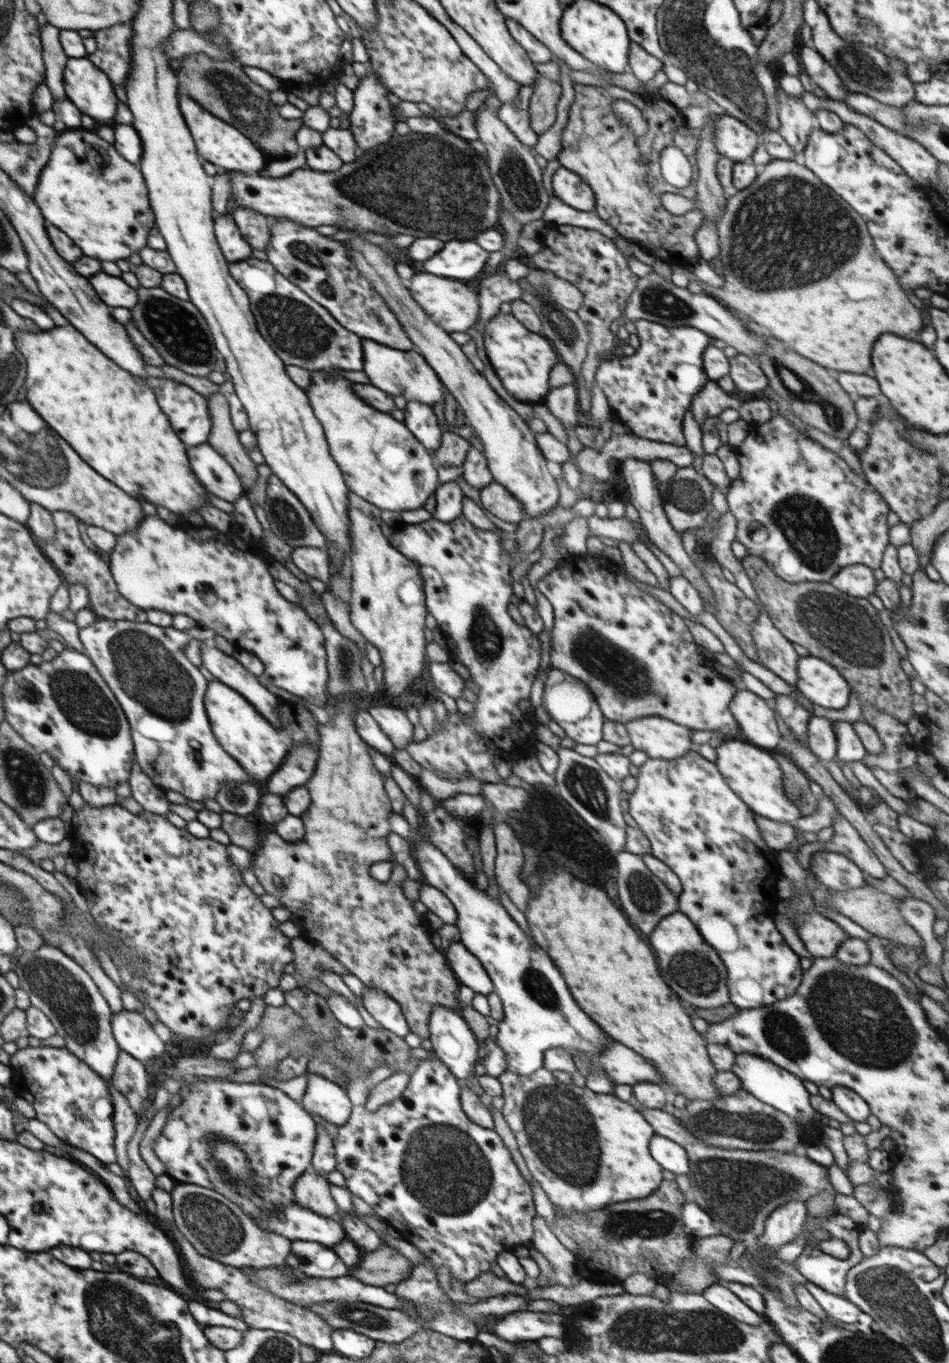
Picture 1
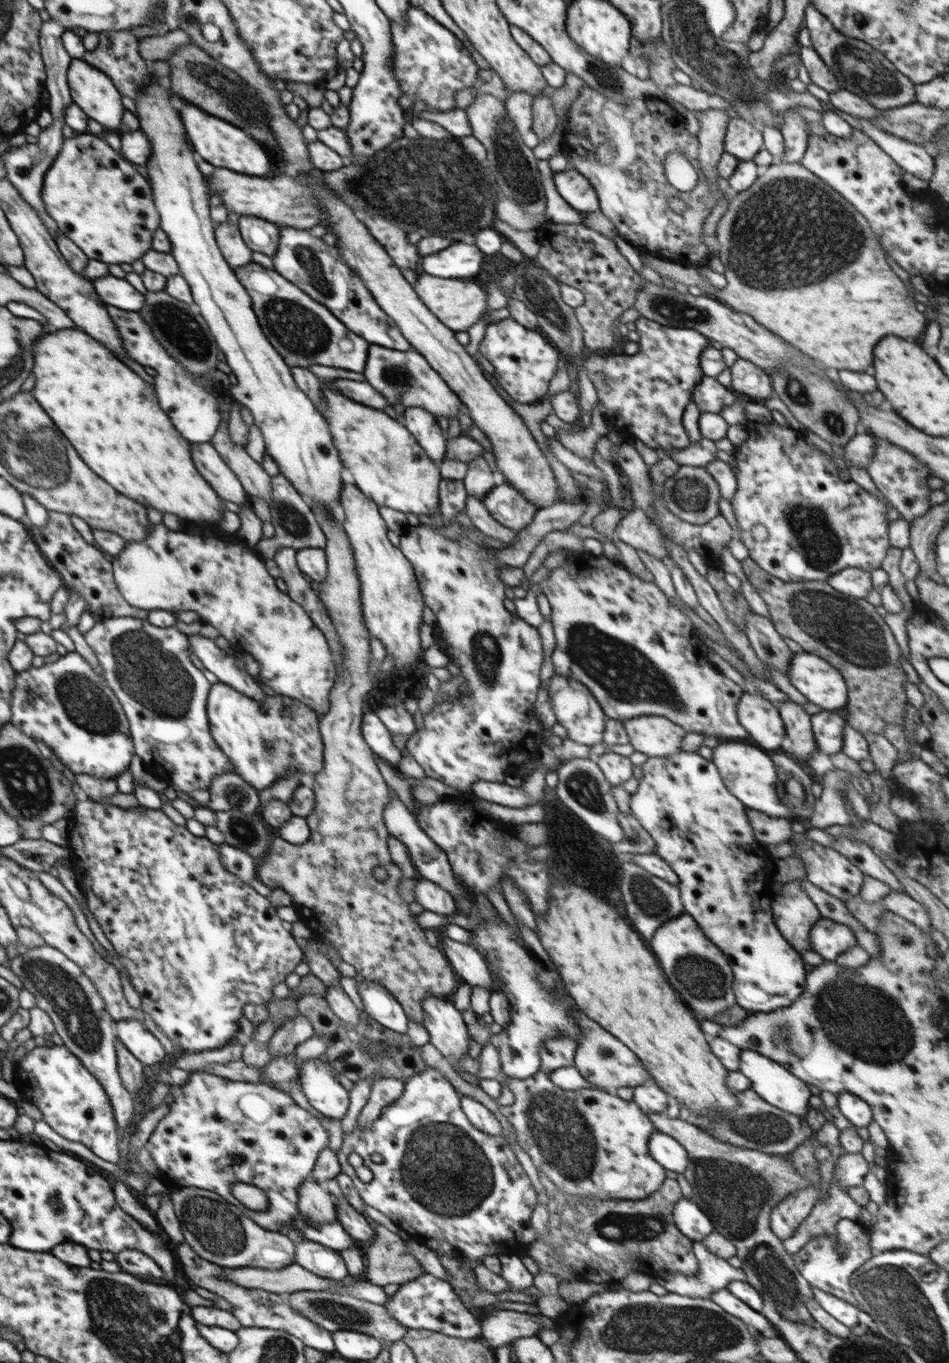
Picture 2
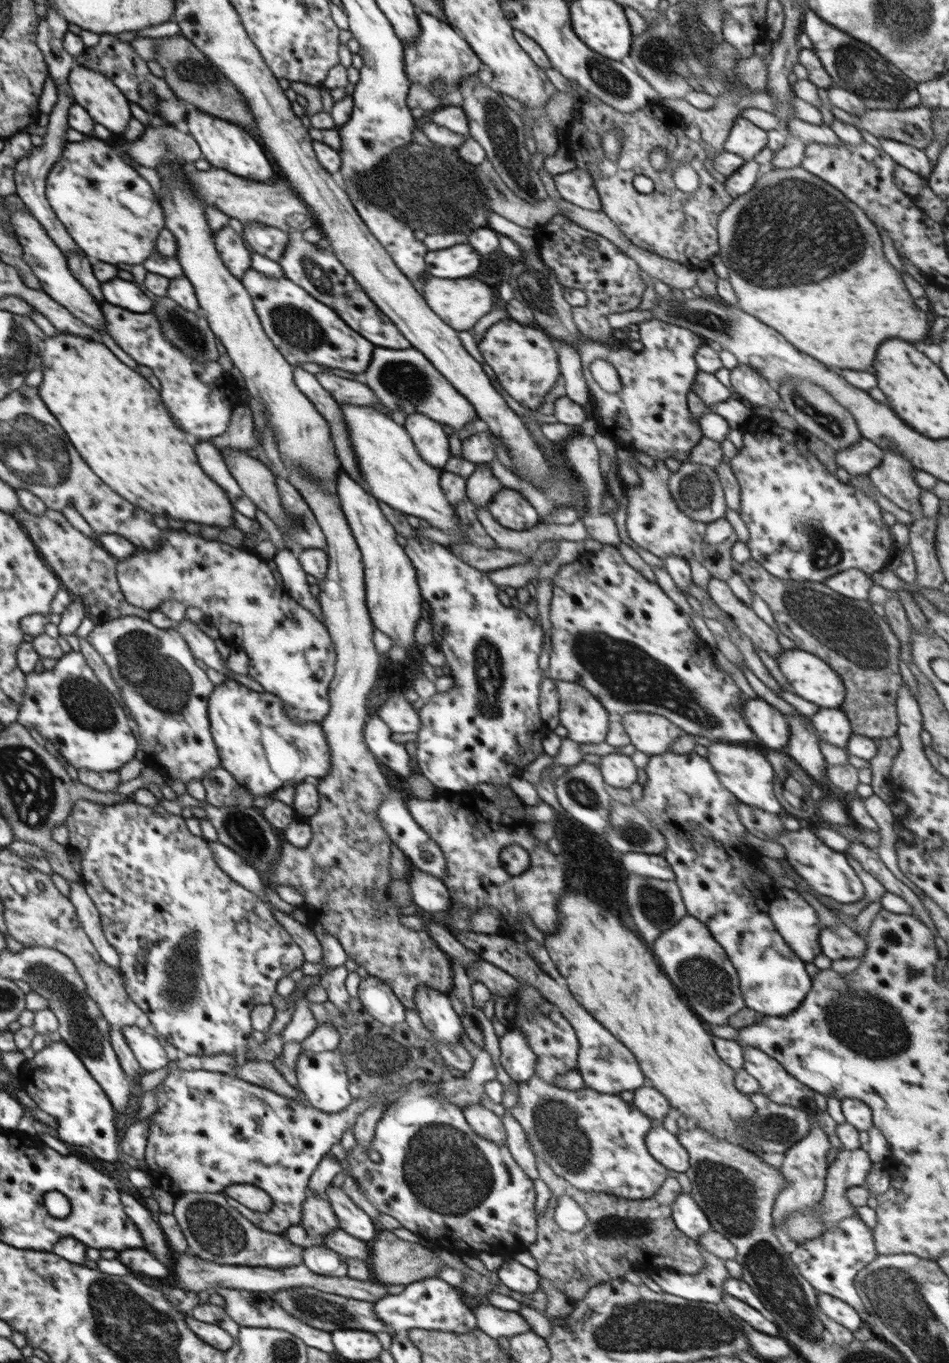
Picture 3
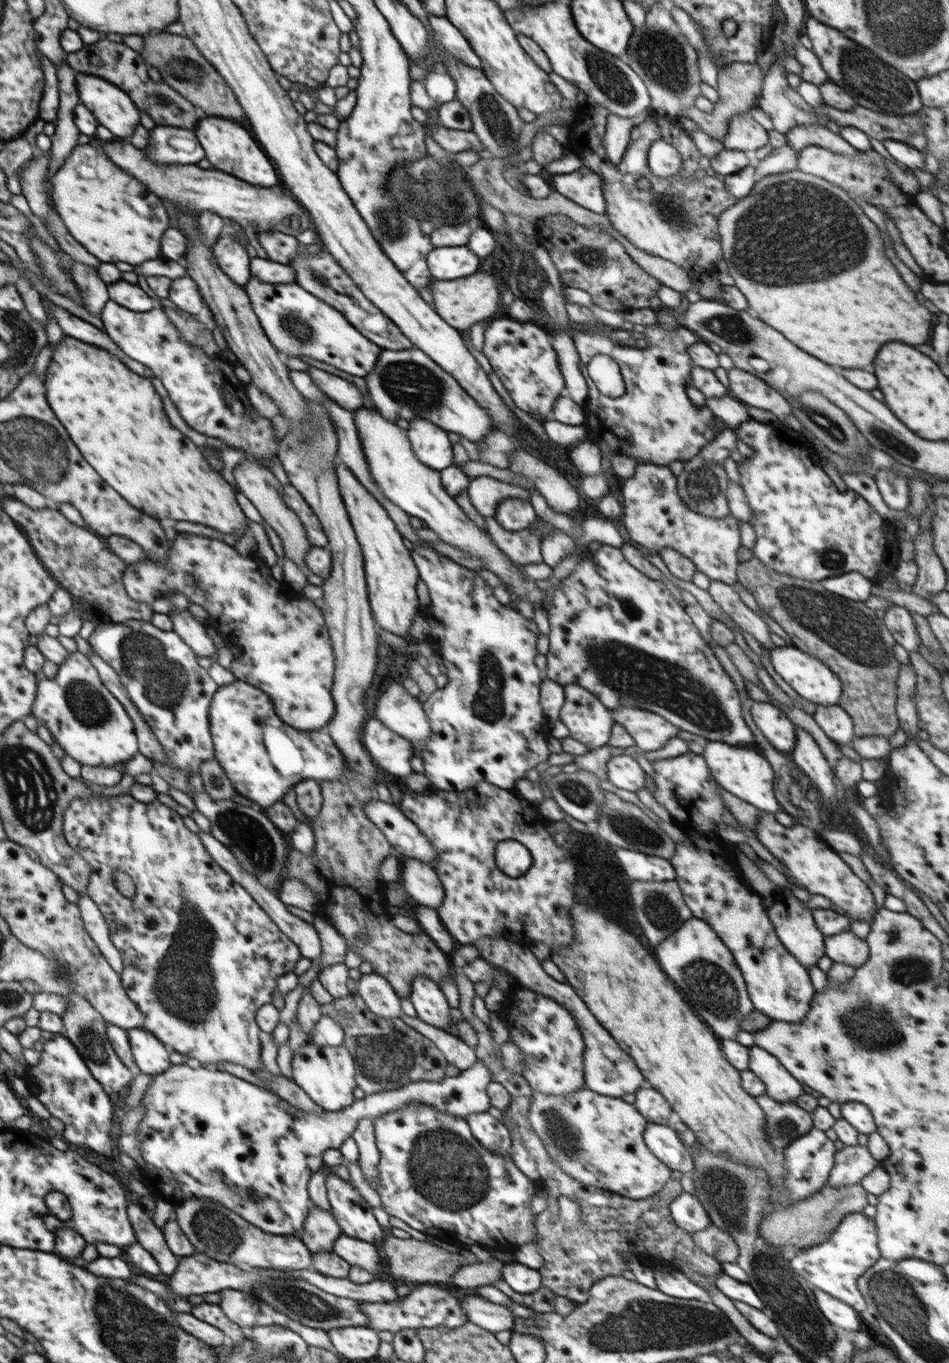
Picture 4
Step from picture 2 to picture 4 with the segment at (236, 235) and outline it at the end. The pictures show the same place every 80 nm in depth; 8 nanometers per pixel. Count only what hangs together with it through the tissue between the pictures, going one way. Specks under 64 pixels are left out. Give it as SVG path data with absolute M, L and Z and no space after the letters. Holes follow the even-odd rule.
M225 230L212 246L212 252L220 270L225 272L232 282L245 289L252 276L251 258L248 257L244 245L237 242L237 239Z

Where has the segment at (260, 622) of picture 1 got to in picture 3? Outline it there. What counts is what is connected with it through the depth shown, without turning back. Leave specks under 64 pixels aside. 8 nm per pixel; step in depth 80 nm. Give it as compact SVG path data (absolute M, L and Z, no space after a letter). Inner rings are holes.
M185 531L160 532L158 549L150 552L136 548L130 558L118 560L116 580L126 600L135 607L147 611L156 610L162 602L178 600L186 607L201 608L205 620L211 622L224 639L230 638L236 648L244 650L249 658L249 676L267 693L278 696L286 705L290 720L321 723L330 712L329 686L335 675L336 652L329 632L316 615L296 602L285 588L274 579L267 560L246 547L235 548L218 540L205 540L202 536Z

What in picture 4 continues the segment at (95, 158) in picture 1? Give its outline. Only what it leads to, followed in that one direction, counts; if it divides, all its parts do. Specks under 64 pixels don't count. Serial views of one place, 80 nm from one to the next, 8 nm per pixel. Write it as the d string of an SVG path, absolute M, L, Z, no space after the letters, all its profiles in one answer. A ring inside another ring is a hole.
M96 143L79 144L72 155L64 161L64 165L56 171L52 179L52 200L55 210L63 220L69 233L90 254L94 254L102 262L126 262L138 266L146 260L152 260L160 252L160 238L170 224L168 212L159 196L147 189L145 184L132 175L116 167L113 161L106 157L103 147Z

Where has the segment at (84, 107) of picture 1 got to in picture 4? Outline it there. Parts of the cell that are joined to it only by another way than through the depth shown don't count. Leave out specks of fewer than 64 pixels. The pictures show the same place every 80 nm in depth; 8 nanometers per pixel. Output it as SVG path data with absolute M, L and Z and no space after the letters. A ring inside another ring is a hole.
M80 72L75 74L74 82L76 82L76 92L80 98L80 104L84 104L92 114L95 114L99 124L108 128L113 136L122 138L132 136L140 123L140 109L133 104L126 92L99 76L86 75Z

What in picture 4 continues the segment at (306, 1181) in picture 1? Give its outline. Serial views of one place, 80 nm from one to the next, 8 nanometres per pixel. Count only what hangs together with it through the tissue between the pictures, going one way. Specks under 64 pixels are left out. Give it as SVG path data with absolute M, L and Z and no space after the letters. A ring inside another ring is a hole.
M312 1205L300 1232L302 1242L311 1253L331 1252L340 1235L340 1227L330 1209Z

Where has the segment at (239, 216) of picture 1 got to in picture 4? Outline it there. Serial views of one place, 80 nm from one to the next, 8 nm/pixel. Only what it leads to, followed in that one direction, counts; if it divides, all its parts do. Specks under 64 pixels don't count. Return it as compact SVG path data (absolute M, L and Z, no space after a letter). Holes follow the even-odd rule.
M269 230L268 232L257 233L258 240L262 248L266 250L269 259L280 264L291 264L291 260L297 255L300 245L295 236Z

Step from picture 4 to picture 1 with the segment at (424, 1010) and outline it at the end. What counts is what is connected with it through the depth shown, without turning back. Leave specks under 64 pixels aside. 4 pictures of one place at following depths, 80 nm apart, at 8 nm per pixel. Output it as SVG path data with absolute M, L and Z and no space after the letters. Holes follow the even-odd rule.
M434 1008L429 1020L430 1037L427 1041L429 1047L435 1052L436 1056L442 1060L442 1063L448 1067L457 1079L465 1080L469 1076L476 1075L474 1066L480 1059L478 1052L478 1040L470 1030L468 1024L460 1013L450 1010L450 1008Z

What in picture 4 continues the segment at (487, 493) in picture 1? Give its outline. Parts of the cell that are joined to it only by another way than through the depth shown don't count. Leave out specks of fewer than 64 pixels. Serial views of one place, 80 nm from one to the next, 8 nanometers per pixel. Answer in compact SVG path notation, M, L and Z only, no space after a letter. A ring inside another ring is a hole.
M506 499L500 503L493 518L502 529L510 532L528 529L538 520L532 504L520 499Z

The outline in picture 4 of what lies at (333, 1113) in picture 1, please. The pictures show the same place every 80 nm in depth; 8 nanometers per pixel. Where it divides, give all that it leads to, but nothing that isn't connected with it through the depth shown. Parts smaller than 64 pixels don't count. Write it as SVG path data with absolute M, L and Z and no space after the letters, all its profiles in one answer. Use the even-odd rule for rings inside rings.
M344 1043L340 1046L326 1046L320 1048L316 1044L298 1046L292 1058L292 1080L303 1091L314 1099L323 1109L330 1112L341 1111L354 1101L354 1088L356 1085L355 1063Z

